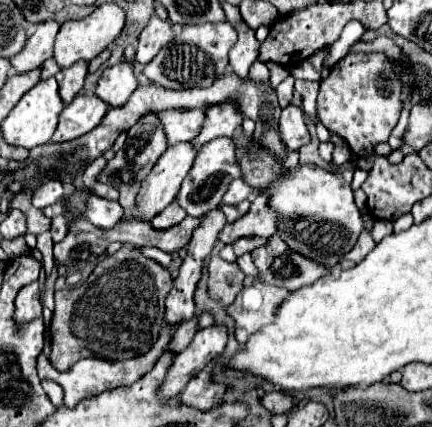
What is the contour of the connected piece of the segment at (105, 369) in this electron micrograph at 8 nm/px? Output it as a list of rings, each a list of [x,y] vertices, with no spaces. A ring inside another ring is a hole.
[[[164,327],[164,331],[160,333],[160,337],[152,345],[152,349],[148,353],[140,355],[140,357],[134,357],[134,359],[128,359],[128,361],[108,361],[108,359],[88,357],[88,359],[80,359],[78,363],[74,363],[64,373],[58,373],[50,360],[41,353],[37,359],[38,375],[40,379],[47,378],[58,383],[64,389],[64,405],[74,407],[76,403],[80,403],[80,399],[86,399],[86,397],[92,397],[92,395],[100,395],[104,391],[112,391],[112,389],[118,389],[118,387],[128,387],[128,385],[136,383],[136,379],[140,379],[140,375],[146,375],[154,367],[158,357],[166,351],[166,345],[170,343],[170,337],[176,329],[178,327],[172,327],[172,331],[168,331],[168,327]]]

